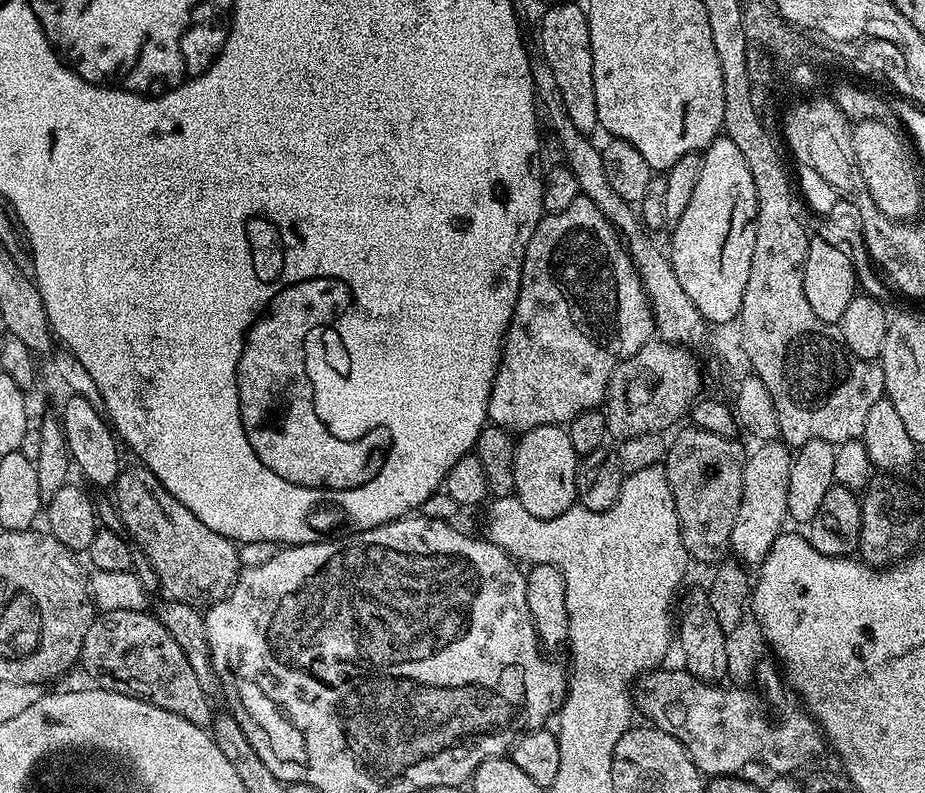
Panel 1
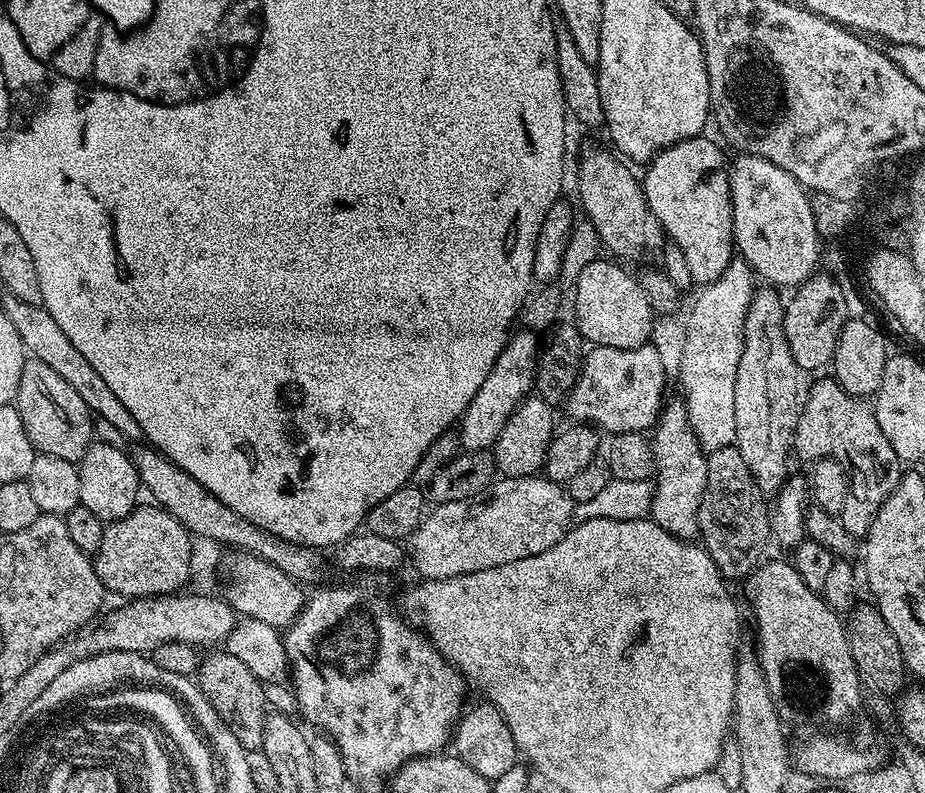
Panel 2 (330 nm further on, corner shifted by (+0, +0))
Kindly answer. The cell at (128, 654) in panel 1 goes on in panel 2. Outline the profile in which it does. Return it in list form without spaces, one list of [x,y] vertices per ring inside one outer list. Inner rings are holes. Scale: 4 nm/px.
[[[226,650],[212,652],[208,657],[201,659],[198,671],[194,679],[200,685],[204,700],[226,722],[226,726],[242,742],[242,746],[249,752],[259,752],[264,742],[264,723],[266,711],[264,712],[265,685],[254,673],[244,665],[240,659],[234,658]]]

